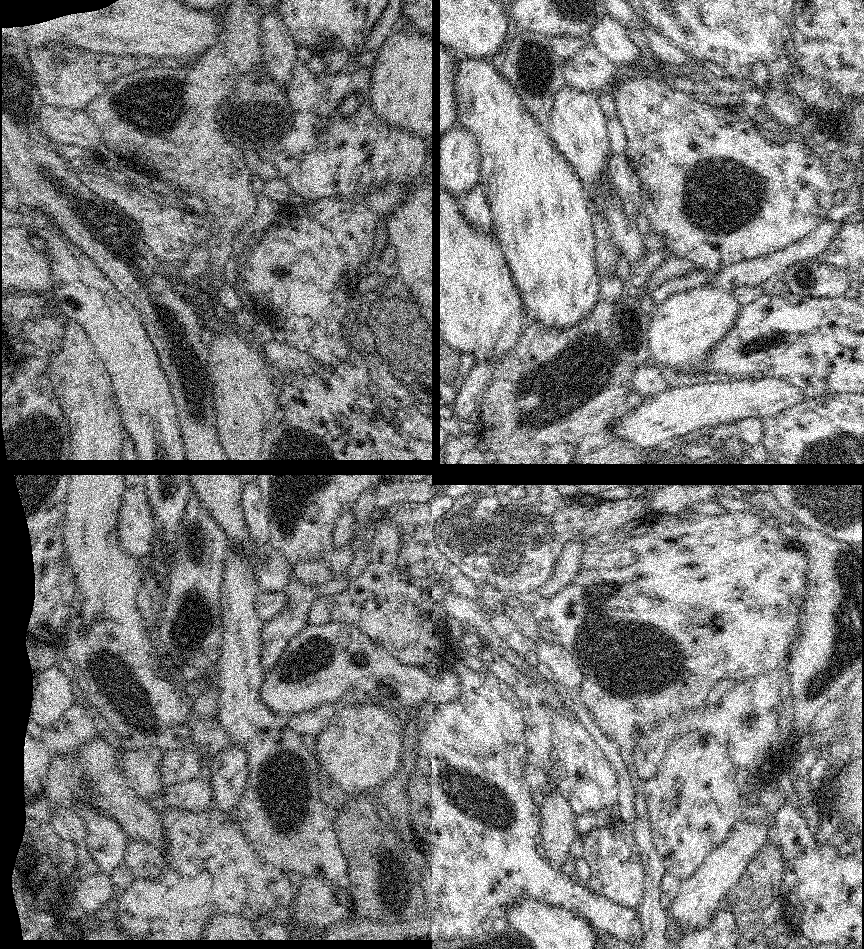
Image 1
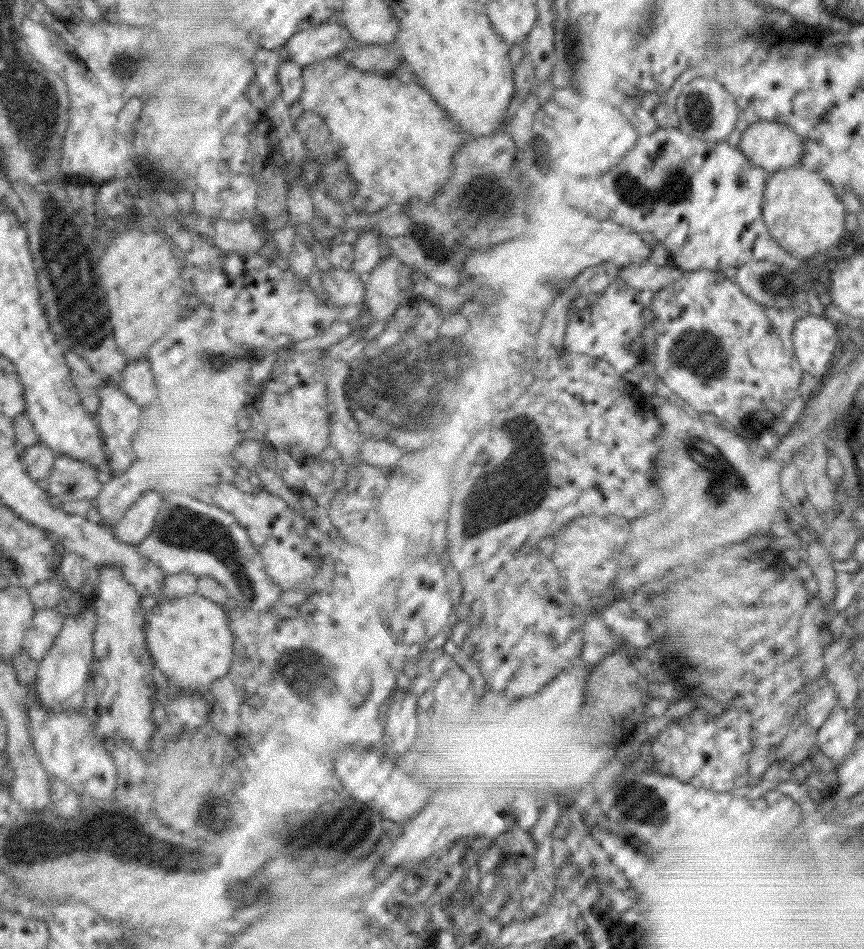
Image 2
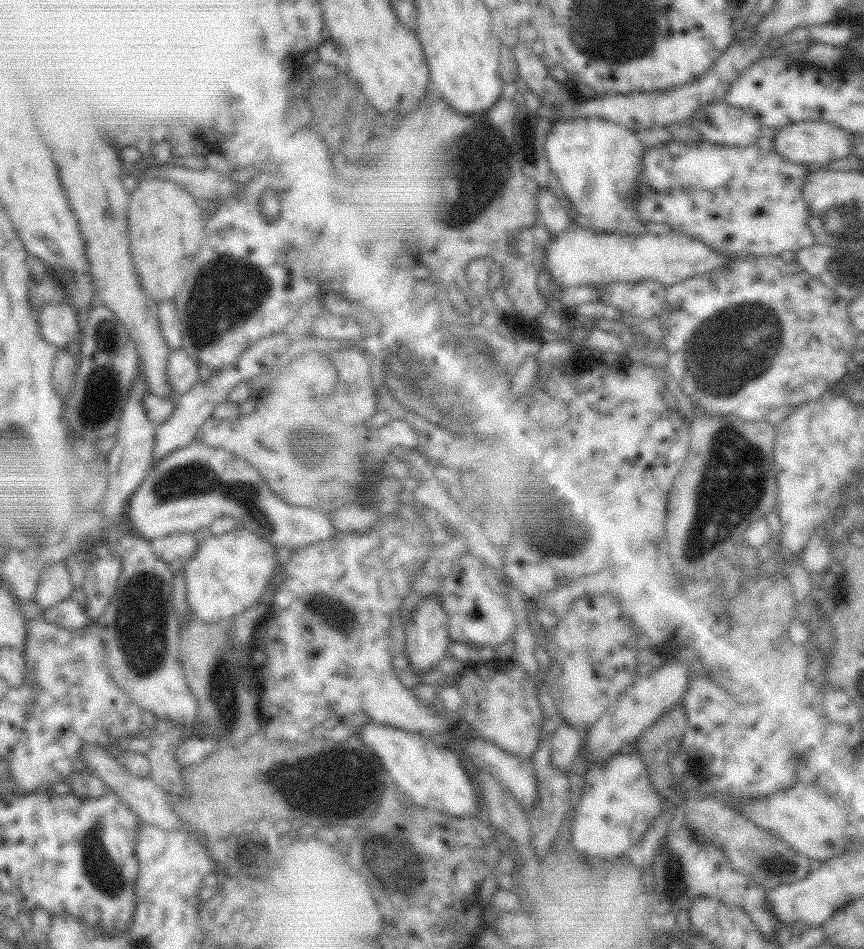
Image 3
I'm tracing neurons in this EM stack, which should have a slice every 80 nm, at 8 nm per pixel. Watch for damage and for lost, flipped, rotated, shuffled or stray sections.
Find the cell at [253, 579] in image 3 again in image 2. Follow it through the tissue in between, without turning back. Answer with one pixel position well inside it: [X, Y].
[188, 641]

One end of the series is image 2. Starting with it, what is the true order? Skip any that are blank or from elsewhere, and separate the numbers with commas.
2, 1, 3

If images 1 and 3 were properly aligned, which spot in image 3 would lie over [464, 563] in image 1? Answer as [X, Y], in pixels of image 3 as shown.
[411, 405]

